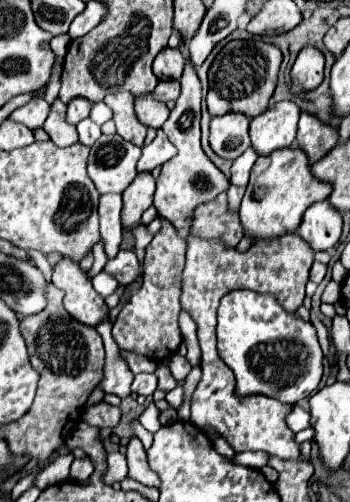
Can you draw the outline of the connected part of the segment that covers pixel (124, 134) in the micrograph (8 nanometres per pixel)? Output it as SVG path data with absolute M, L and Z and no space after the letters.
M115 92L105 96L105 104L113 110L117 134L135 146L143 146L147 126L143 126L133 112L133 96L129 92Z

